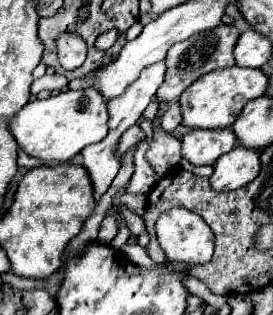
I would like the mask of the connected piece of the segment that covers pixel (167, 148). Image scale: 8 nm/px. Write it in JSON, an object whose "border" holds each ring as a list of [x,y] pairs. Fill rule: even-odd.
{"border":[[[161,103],[153,123],[153,139],[145,151],[145,159],[157,175],[167,175],[179,167],[181,161],[181,141],[167,131],[159,129],[159,119],[167,110],[167,103]]]}

